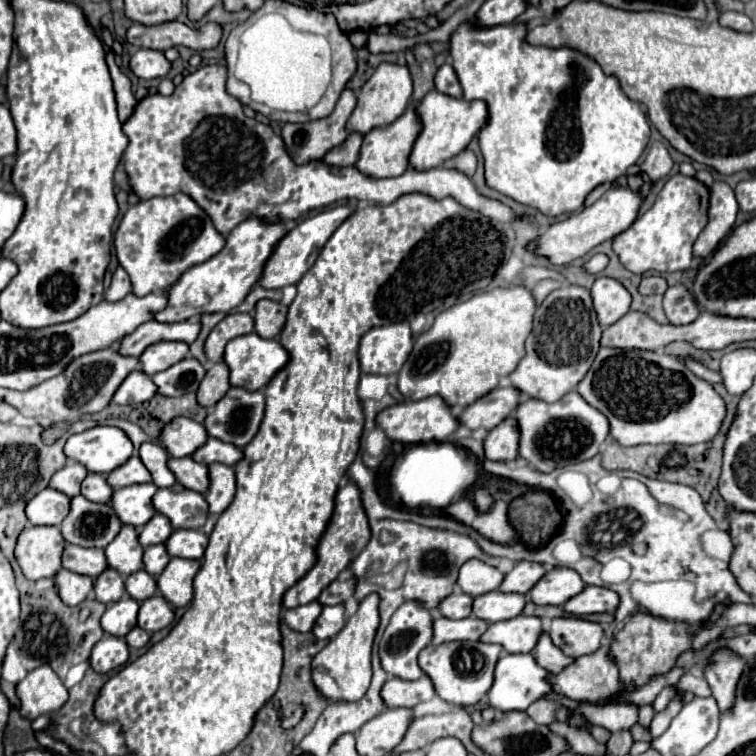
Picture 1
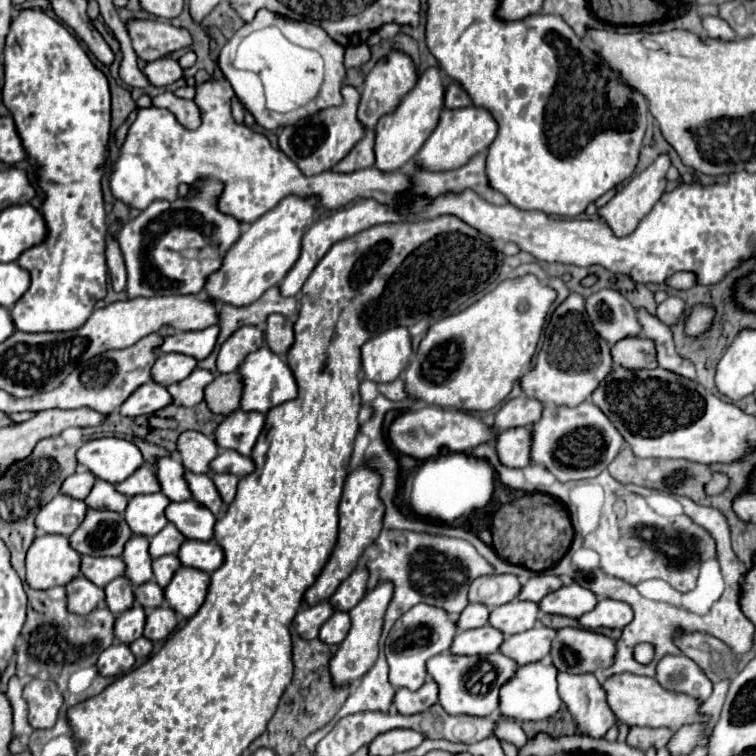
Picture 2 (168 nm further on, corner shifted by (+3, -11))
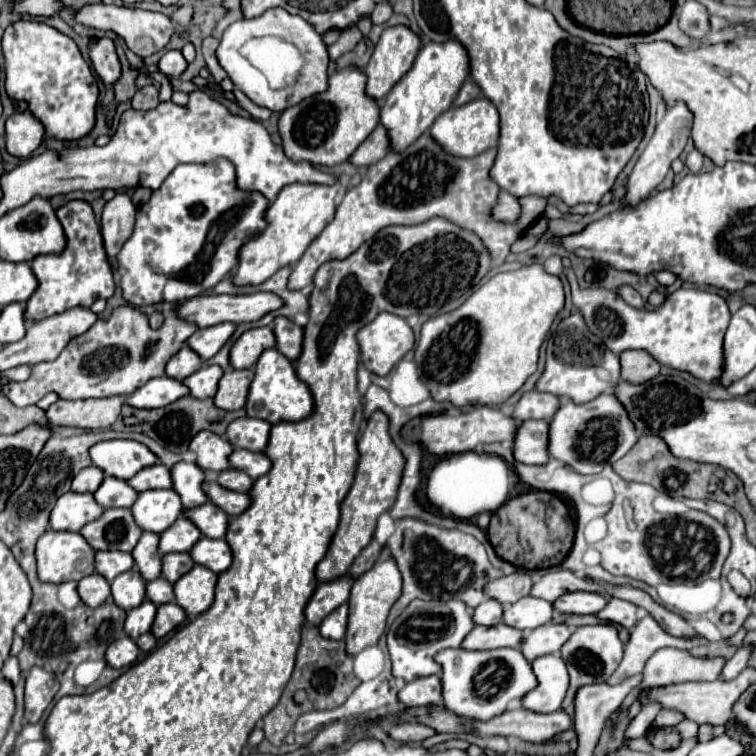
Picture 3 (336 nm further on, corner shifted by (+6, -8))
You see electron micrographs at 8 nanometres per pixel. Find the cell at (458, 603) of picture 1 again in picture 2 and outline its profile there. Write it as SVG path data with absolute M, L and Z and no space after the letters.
M469 604L469 606L461 612L461 616L459 616L459 620L457 620L457 624L459 624L461 630L481 628L481 626L485 626L487 622L489 622L489 608L483 606L483 604Z

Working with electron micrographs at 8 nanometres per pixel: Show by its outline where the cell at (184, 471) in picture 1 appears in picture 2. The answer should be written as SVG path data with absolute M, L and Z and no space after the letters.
M187 472L187 482L189 482L189 488L193 492L193 498L197 502L201 502L203 506L207 506L213 514L219 514L225 508L217 488L213 486L213 480L207 474Z

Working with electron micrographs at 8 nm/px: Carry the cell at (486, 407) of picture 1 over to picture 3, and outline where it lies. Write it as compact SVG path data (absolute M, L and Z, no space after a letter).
M528 391L516 403L512 417L516 417L516 421L520 421L520 423L526 419L550 421L558 409L558 403L560 403L560 399L556 395L540 393L540 391Z

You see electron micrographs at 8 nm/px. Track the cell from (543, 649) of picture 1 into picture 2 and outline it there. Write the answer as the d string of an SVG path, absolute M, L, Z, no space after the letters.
M559 672L559 696L567 704L575 732L581 736L603 738L617 722L607 704L607 692L595 674L575 676Z

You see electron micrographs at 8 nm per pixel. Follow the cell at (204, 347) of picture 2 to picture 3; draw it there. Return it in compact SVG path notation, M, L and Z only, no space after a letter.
M212 325L212 329L198 329L192 337L188 337L186 345L206 361L218 353L234 329L236 325Z

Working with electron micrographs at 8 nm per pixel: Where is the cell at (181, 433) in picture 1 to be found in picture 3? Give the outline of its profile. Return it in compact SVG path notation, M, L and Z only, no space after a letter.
M200 431L196 437L192 437L188 449L196 453L196 465L200 465L200 469L220 473L228 469L228 455L234 447L212 431Z

